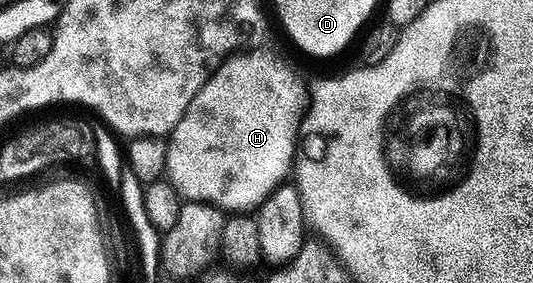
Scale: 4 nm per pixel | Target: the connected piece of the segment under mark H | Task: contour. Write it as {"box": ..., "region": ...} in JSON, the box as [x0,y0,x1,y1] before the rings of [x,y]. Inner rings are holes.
{"box":[166,51,309,211],"region":[[[240,51],[218,65],[201,91],[193,95],[193,103],[185,107],[185,115],[171,129],[167,141],[166,176],[180,198],[208,201],[224,211],[254,210],[288,178],[297,157],[299,127],[309,100],[308,88],[277,58],[247,52]]]}

